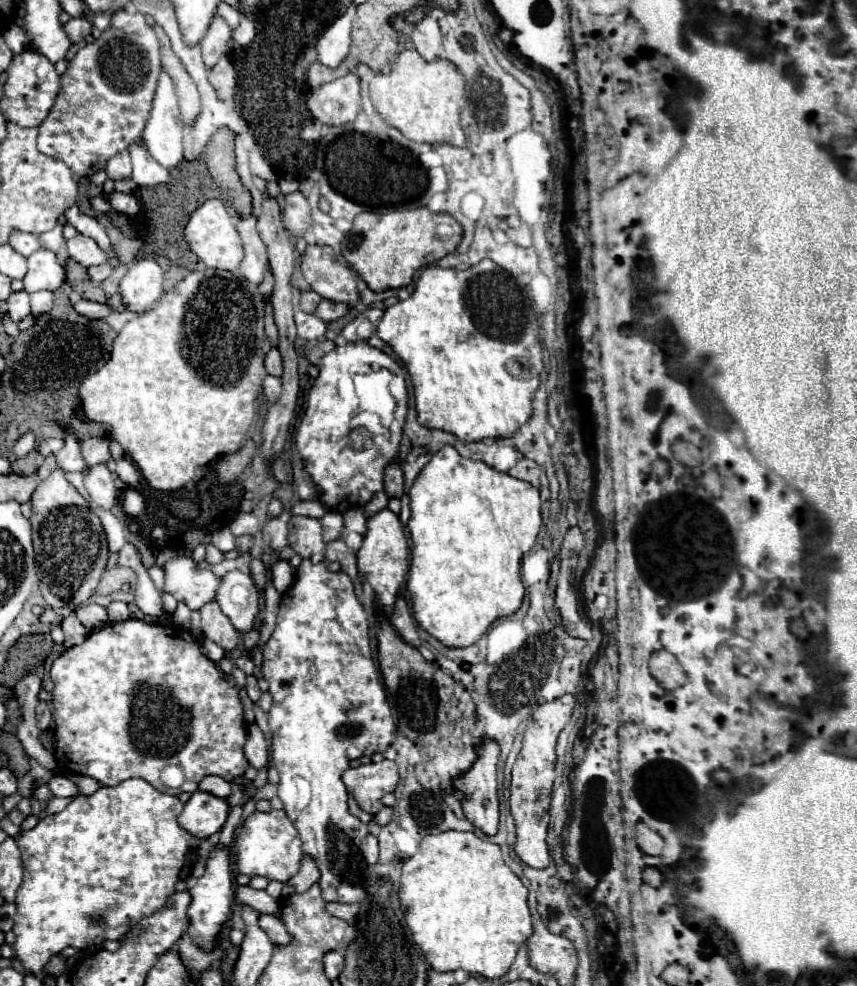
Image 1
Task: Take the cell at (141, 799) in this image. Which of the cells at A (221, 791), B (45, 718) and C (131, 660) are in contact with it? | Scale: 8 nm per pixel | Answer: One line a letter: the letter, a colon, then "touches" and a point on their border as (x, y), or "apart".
A: apart
B: apart
C: touches (146, 781)

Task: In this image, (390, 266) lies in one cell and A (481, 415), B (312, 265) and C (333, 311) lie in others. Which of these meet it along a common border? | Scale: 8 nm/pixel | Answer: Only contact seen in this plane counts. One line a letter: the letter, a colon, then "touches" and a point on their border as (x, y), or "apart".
A: touches (419, 272)
B: touches (350, 268)
C: apart

